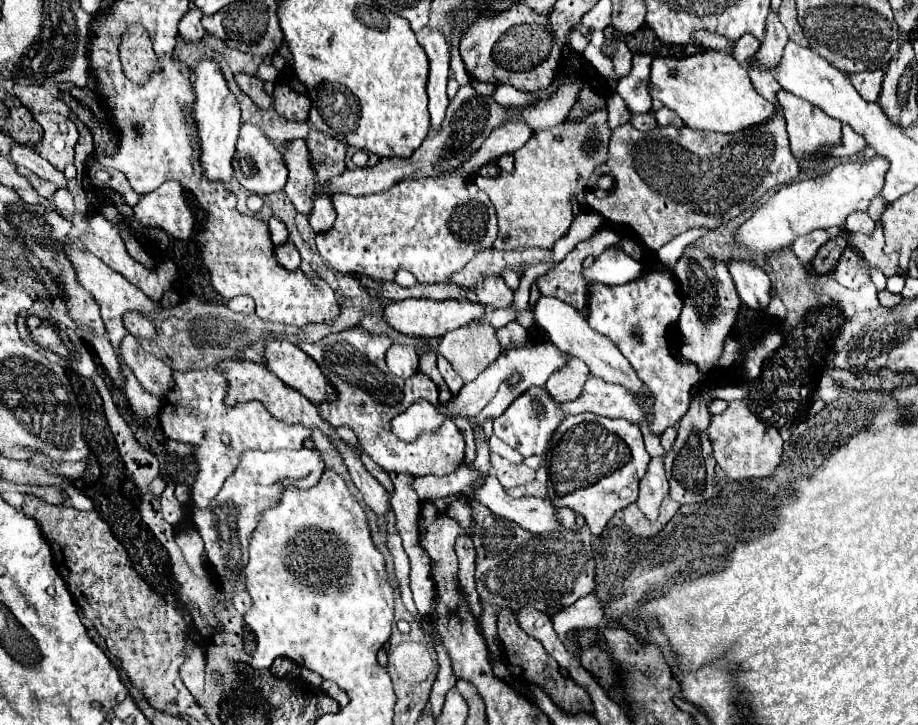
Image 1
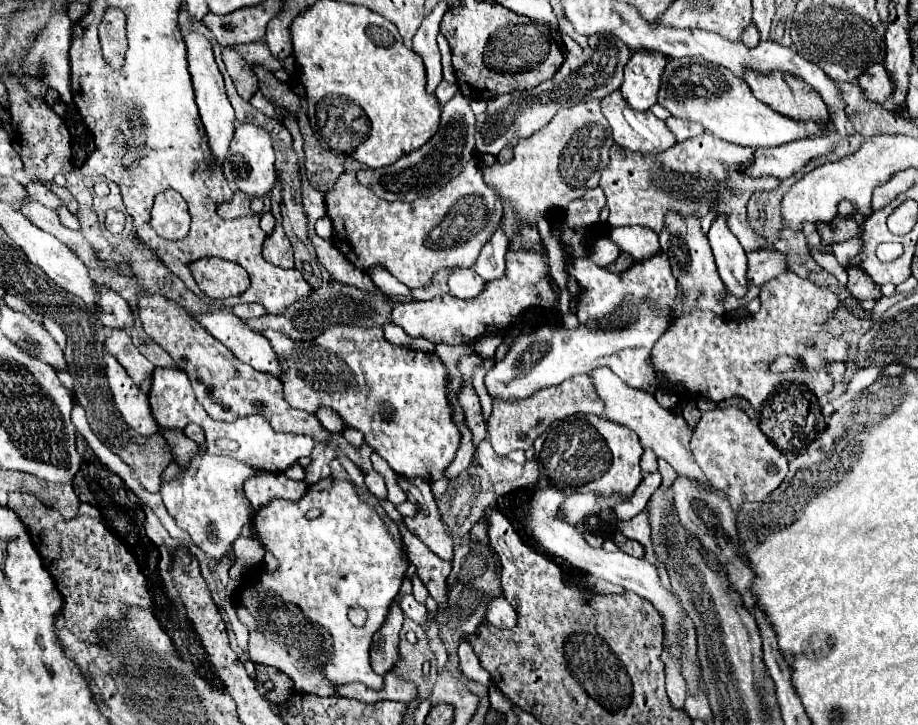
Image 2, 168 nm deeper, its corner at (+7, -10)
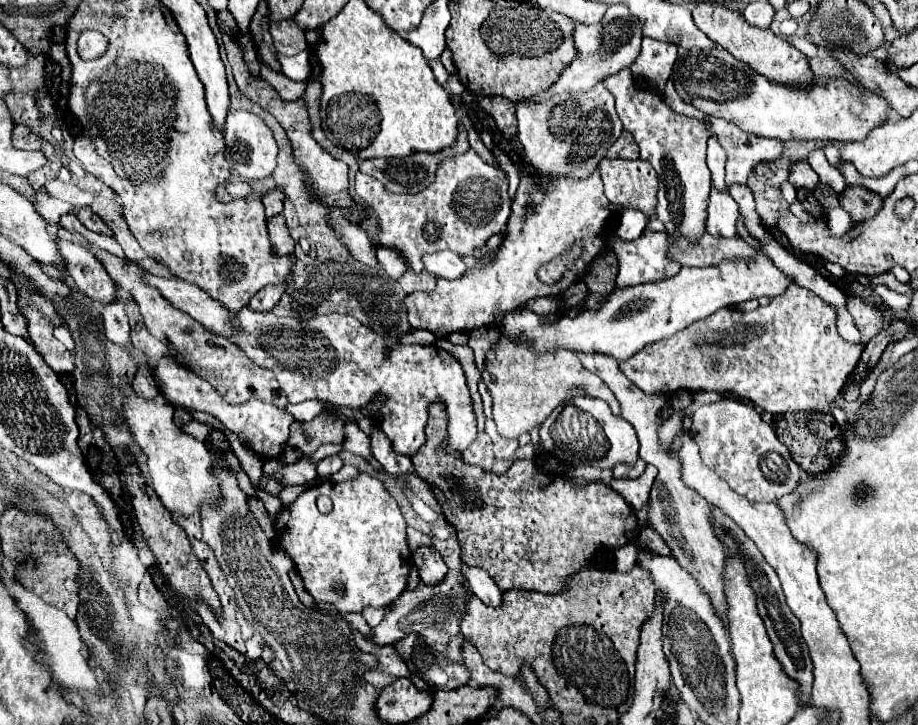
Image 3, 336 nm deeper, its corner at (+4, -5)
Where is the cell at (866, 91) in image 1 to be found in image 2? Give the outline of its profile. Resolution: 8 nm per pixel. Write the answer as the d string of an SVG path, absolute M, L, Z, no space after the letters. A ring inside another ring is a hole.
M884 62L870 66L870 70L866 70L866 74L860 76L860 86L866 92L866 96L878 104L888 102L890 94L894 92L894 84L890 82L890 74L886 74Z

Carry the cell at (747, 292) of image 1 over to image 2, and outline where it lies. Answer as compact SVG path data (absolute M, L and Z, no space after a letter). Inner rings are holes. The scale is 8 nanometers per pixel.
M718 216L712 222L712 228L708 232L708 240L716 258L716 266L720 272L720 278L724 280L726 288L734 296L744 296L748 288L746 280L746 252L740 246L738 238L730 232L726 224L726 216Z

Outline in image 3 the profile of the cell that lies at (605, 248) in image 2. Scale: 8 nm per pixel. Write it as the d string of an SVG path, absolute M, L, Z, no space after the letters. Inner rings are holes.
M625 209L621 213L621 225L609 235L609 245L615 239L623 239L623 241L635 241L637 237L641 237L641 233L645 231L649 217L645 217L643 213L637 213L637 209Z

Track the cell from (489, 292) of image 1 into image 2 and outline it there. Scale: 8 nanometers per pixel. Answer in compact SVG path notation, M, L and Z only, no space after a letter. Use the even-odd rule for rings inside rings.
M456 268L448 276L450 294L458 298L474 298L486 286L486 280L480 278L472 268Z

